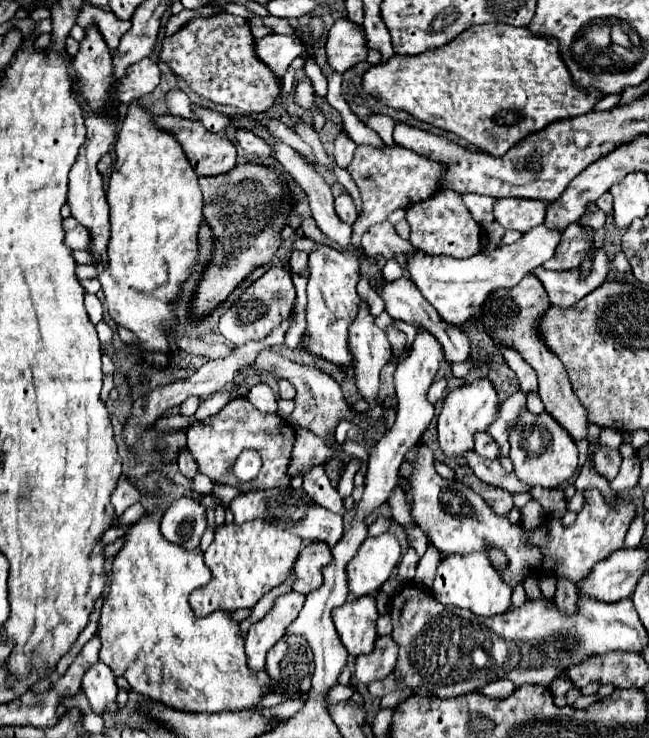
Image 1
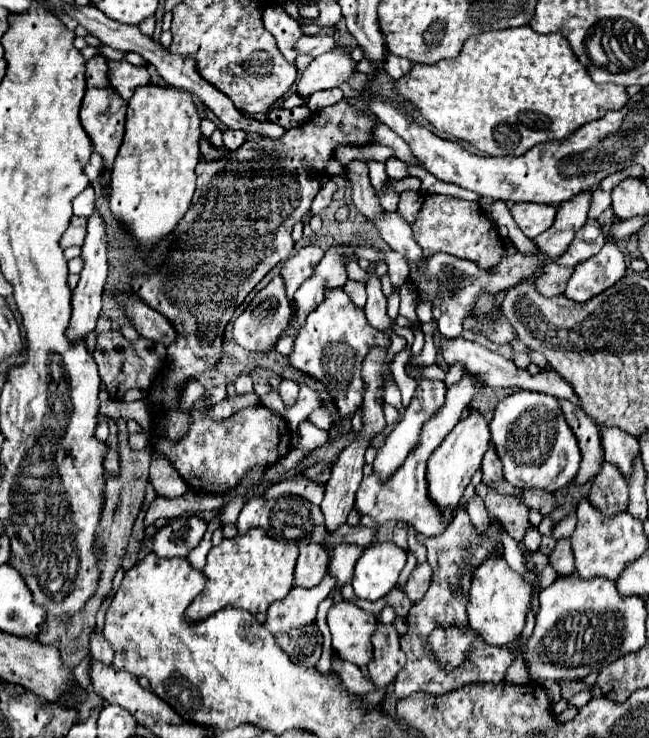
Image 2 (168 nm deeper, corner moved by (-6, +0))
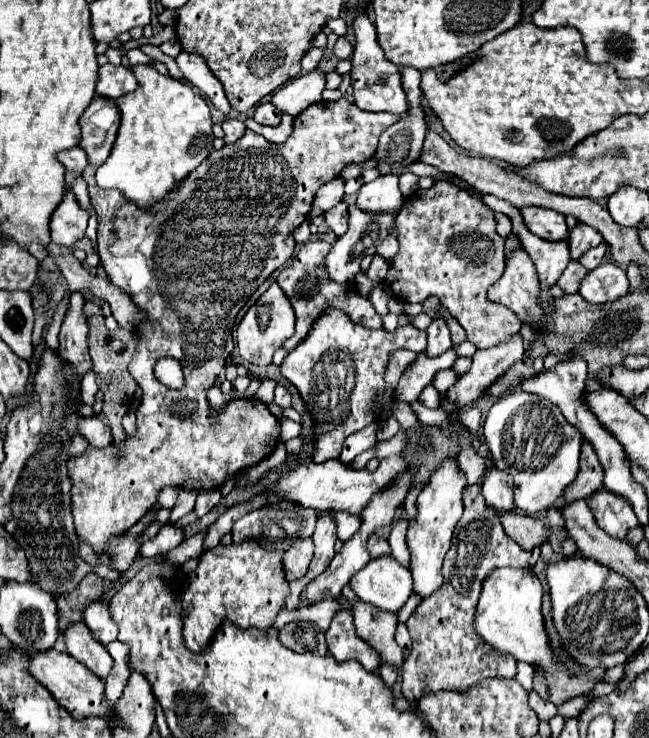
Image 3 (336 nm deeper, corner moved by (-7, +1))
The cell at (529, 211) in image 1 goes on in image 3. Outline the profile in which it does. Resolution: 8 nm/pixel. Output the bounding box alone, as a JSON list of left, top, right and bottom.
[522,206,568,242]

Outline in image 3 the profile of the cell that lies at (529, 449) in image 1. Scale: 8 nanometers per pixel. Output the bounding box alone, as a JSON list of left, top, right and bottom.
[484,390,582,516]

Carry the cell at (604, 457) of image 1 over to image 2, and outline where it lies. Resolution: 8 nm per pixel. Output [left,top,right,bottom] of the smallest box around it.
[589,461,629,515]

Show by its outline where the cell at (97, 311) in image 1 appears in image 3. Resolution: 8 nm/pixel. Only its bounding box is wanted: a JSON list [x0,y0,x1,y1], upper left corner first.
[82,374,98,406]

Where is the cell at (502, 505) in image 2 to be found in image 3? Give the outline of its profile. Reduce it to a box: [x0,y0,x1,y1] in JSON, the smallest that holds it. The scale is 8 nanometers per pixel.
[502,514,550,550]

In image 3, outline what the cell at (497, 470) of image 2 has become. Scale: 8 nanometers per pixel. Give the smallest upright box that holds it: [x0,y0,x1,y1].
[482,468,514,512]

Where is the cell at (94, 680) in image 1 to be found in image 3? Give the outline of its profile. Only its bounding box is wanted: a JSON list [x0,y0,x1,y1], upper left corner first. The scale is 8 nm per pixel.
[84,600,118,646]

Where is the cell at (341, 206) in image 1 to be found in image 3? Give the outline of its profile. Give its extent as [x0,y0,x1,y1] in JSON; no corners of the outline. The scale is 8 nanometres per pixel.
[324,202,348,234]

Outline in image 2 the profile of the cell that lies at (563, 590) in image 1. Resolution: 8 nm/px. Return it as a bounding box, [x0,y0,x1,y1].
[549,539,575,577]

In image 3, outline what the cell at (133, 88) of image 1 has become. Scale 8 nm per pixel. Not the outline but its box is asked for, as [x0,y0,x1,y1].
[96,64,138,100]

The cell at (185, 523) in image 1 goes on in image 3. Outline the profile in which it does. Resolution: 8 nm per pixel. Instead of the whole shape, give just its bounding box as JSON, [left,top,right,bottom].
[140,524,184,558]

